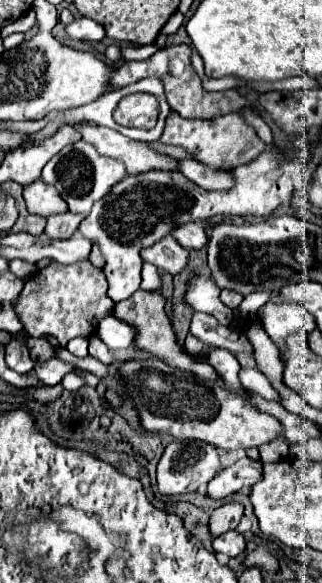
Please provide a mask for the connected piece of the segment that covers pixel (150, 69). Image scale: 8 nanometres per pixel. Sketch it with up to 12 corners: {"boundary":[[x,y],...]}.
{"boundary":[[171,45],[127,61],[111,77],[125,87],[163,77],[171,109],[213,119],[249,103],[239,91],[209,93],[191,65],[191,47]]}

